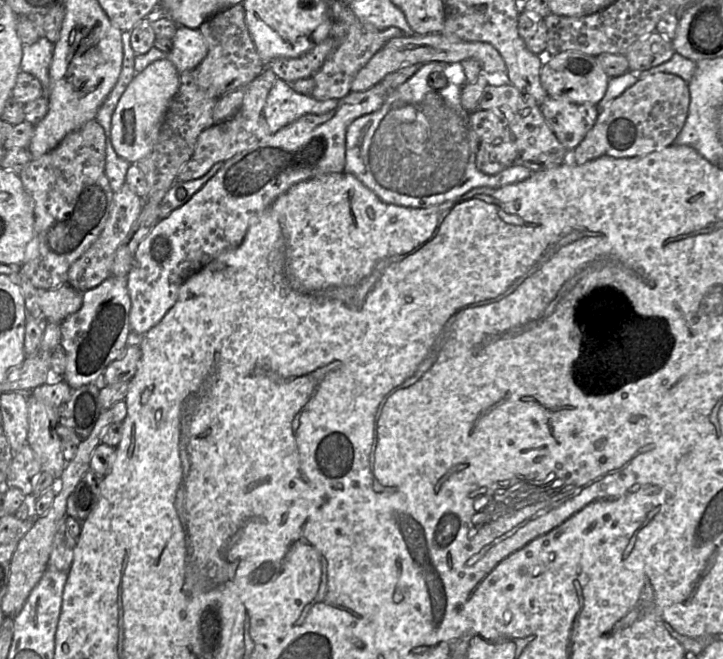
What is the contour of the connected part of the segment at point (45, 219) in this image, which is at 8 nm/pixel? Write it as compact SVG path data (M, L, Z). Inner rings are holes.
M96 120L67 134L49 152L33 159L19 177L34 201L34 233L19 270L38 290L66 283L71 265L97 240L109 217L114 192L105 174L105 133Z

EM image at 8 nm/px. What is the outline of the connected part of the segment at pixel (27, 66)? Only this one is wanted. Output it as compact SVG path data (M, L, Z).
M41 36L32 45L22 46L20 71L29 73L37 78L43 89L43 96L50 94L49 68L53 57L54 44L45 36Z

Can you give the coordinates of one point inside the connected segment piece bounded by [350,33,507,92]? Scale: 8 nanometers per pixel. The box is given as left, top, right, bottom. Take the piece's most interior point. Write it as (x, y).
(418, 49)

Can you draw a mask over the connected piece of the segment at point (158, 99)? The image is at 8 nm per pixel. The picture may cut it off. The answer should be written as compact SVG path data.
M167 59L157 60L136 73L113 112L110 139L116 154L131 163L146 157L155 145L170 101L178 90L179 73Z

